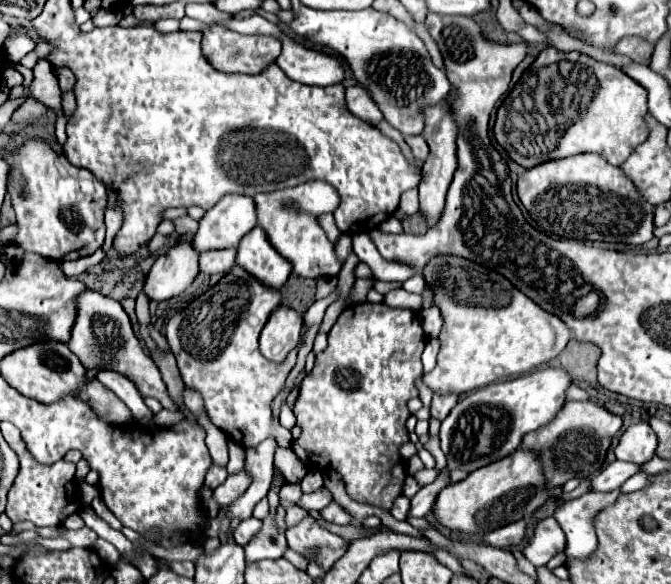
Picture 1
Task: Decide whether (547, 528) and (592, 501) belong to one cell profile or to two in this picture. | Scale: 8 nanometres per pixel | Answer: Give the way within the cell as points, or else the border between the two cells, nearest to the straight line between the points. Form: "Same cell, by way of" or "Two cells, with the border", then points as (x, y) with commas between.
Two cells, with the border (553, 518), (556, 518), (556, 521), (558, 521), (559, 526), (562, 527), (562, 529), (564, 530), (566, 536), (565, 550)

